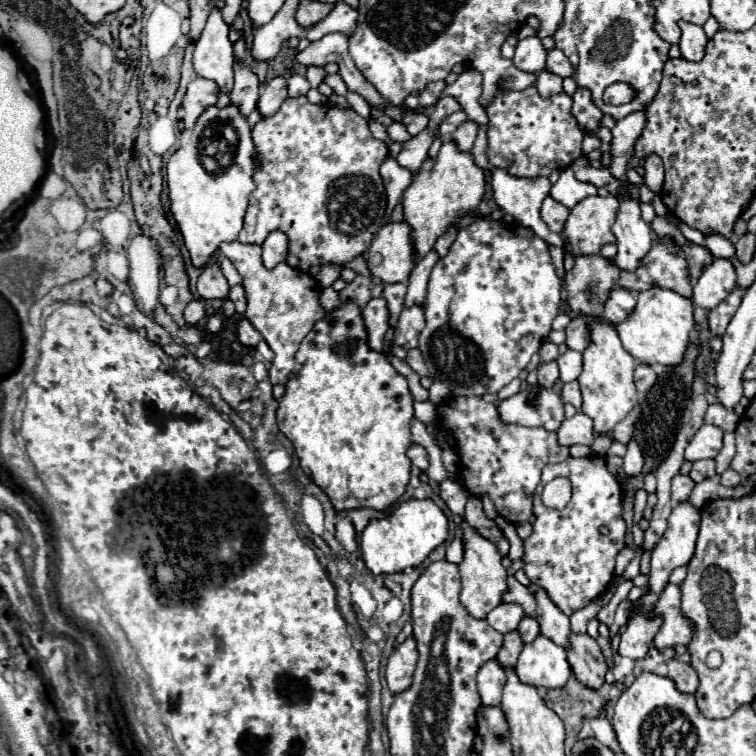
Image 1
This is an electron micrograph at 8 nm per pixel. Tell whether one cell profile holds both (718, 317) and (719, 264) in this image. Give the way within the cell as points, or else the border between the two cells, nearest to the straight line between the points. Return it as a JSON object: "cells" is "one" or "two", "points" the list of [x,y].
{"cells":"two","points":[[705,313],[716,308],[729,296],[730,291],[733,291],[734,287],[739,285]]}

